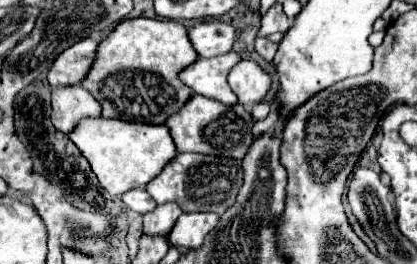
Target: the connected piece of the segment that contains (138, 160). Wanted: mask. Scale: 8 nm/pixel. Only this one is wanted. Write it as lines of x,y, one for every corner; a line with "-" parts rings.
99,116
79,120
79,126
75,126
75,130
71,130
71,134
67,136
89,160
91,170
99,178
99,184
111,196
121,196
123,192
133,188
143,188
177,154
175,144
169,136
169,128
165,124
151,126

